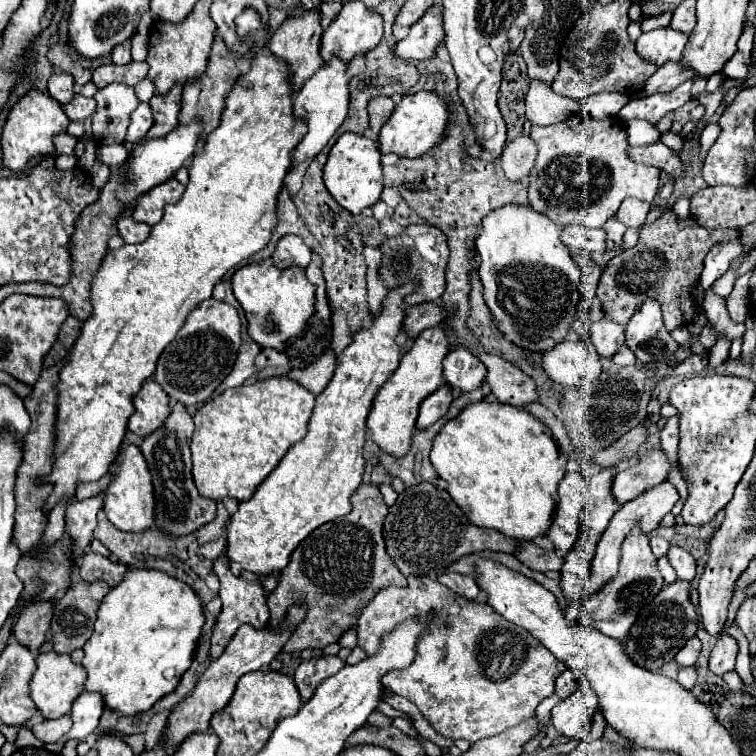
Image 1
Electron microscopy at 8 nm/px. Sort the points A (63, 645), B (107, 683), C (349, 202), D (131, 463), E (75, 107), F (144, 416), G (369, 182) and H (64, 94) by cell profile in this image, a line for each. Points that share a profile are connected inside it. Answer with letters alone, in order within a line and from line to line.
A
B
C G
D
E
F
H

